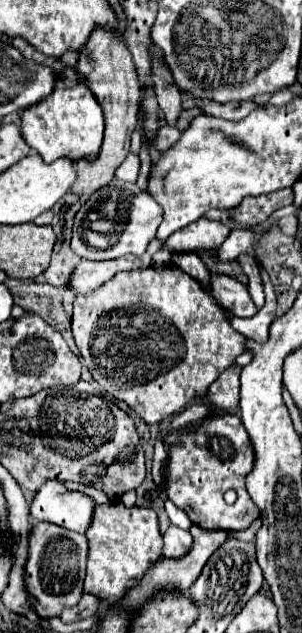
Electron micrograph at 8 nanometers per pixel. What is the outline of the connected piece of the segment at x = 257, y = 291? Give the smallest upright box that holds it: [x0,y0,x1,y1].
[237,253,265,309]

